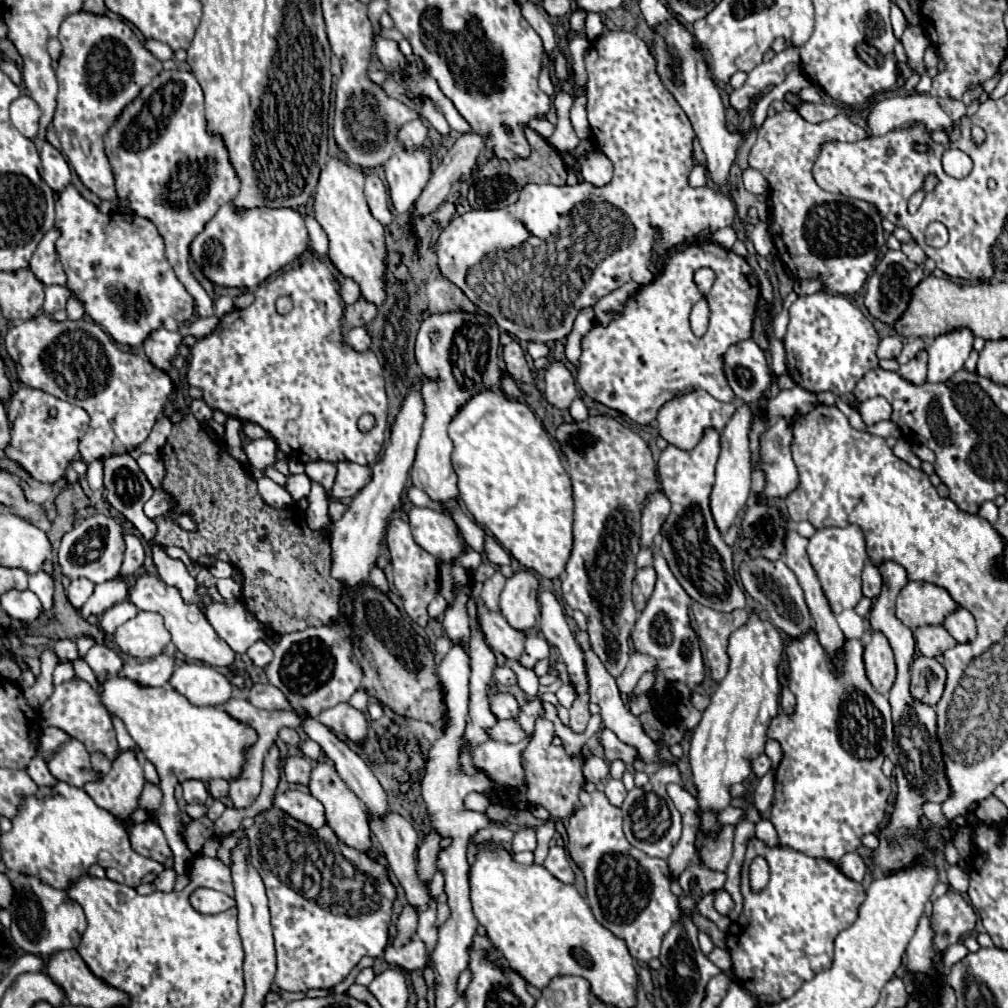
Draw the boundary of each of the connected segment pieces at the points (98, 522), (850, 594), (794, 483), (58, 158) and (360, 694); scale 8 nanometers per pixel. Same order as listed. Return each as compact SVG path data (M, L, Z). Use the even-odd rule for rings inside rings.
M95 514L91 518L81 520L73 526L71 532L67 532L61 540L57 564L61 568L61 574L69 580L75 578L89 578L95 584L113 580L113 574L119 574L123 562L123 530L121 522L103 514Z
M849 524L845 528L817 530L813 534L813 538L809 538L807 554L809 554L809 560L811 560L817 576L819 576L821 588L825 592L825 598L829 600L833 614L839 614L843 610L853 610L859 604L859 600L863 598L861 572L863 572L863 566L867 560L865 538L863 538L863 532L859 530L859 526Z
M779 418L761 438L761 466L767 478L767 498L787 498L799 488L799 474L791 458L791 424Z
M49 142L41 148L41 162L43 162L43 180L53 188L53 192L63 190L71 182L71 170L65 158L57 148L53 148Z
M363 688L357 690L357 692L351 696L349 704L355 706L355 708L359 708L359 710L367 710L367 704L369 704L369 694L367 694L367 690L363 690Z

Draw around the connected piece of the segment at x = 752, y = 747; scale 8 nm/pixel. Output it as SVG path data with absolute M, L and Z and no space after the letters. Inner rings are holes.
M753 612L749 616L749 622L731 634L729 638L729 672L719 682L717 692L711 696L709 708L703 712L701 724L693 730L691 736L691 750L689 750L689 762L693 768L693 784L697 790L697 804L699 804L699 832L709 832L711 836L717 836L721 826L717 822L717 812L725 810L731 804L731 786L737 782L743 782L751 774L751 762L763 754L765 742L767 742L767 726L775 714L779 714L779 662L783 656L783 638L779 630L769 622L761 620L759 612Z

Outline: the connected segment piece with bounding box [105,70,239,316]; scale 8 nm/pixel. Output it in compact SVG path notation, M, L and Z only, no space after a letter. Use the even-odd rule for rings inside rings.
M163 70L159 76L155 76L153 84L149 84L141 90L141 94L123 110L119 120L107 132L105 152L109 156L109 162L111 162L113 170L115 170L117 194L121 198L129 200L131 210L135 214L139 214L143 218L149 218L157 226L157 230L163 236L165 246L167 246L167 250L165 250L167 260L171 262L177 278L183 282L187 292L195 298L199 316L213 316L211 298L207 296L207 292L199 286L199 282L191 274L189 246L191 246L193 238L205 228L205 224L215 216L219 206L223 206L225 202L231 202L235 198L235 194L239 192L239 178L235 178L235 170L231 170L231 164L227 162L227 150L223 146L223 140L217 138L217 136L207 134L207 120L205 120L205 110L203 110L203 90L201 90L199 82L195 80L195 76L191 72L181 72L181 70L177 70L177 72ZM185 162L201 162L201 164L207 166L207 170L205 170L205 188L199 192L195 204L193 204L193 200L189 200L189 194L185 194L185 188L179 180L181 170L189 166Z

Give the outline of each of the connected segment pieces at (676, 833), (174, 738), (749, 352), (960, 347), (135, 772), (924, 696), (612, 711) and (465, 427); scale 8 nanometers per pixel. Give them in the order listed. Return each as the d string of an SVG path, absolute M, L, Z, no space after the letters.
M677 764L661 768L657 774L651 776L651 780L643 788L633 788L631 792L627 792L627 798L621 806L623 832L627 840L647 856L655 856L663 860L669 858L669 854L673 852L675 844L681 838L681 814L679 810L675 810L675 804L671 802L671 798L667 798L667 792L665 792L667 782L681 782L681 770Z
M111 676L101 684L101 702L109 712L115 712L125 722L133 742L157 768L163 790L163 810L159 810L155 816L173 850L175 872L185 874L193 854L187 850L180 833L191 818L178 806L174 796L175 784L189 778L203 782L213 778L223 778L227 782L237 780L247 760L247 750L257 742L257 732L251 726L231 718L223 708L193 706L171 686L145 688L129 678Z
M751 338L733 344L723 354L723 372L735 396L747 404L761 400L771 386L765 354Z
M955 328L947 334L935 336L929 346L929 382L945 382L959 372L973 350L973 332L969 328Z
M119 750L111 772L97 784L87 784L91 798L111 810L115 816L127 820L131 810L139 806L139 790L143 790L143 768L139 764L139 750Z
M917 656L911 666L911 694L921 702L937 704L943 694L945 678L947 672L935 658Z
M577 632L577 642L579 642L579 646L581 646L581 648L583 648L583 652L585 652L591 702L595 702L595 704L599 704L599 706L601 706L601 718L603 718L603 724L605 724L607 728L611 728L611 730L619 736L619 740L623 740L623 742L627 742L627 744L635 746L635 748L639 750L641 758L643 758L645 762L655 762L655 760L657 760L657 742L645 734L645 730L641 728L639 718L635 718L635 716L629 712L629 708L623 704L621 694L619 694L619 688L615 686L615 678L607 672L607 668L599 662L597 654L589 648L587 632Z
M485 390L459 410L449 426L449 434L455 444L453 468L459 478L459 498L473 514L475 522L483 524L483 528L487 528L525 568L535 570L549 580L559 578L573 548L573 490L559 452L533 410L499 392Z

